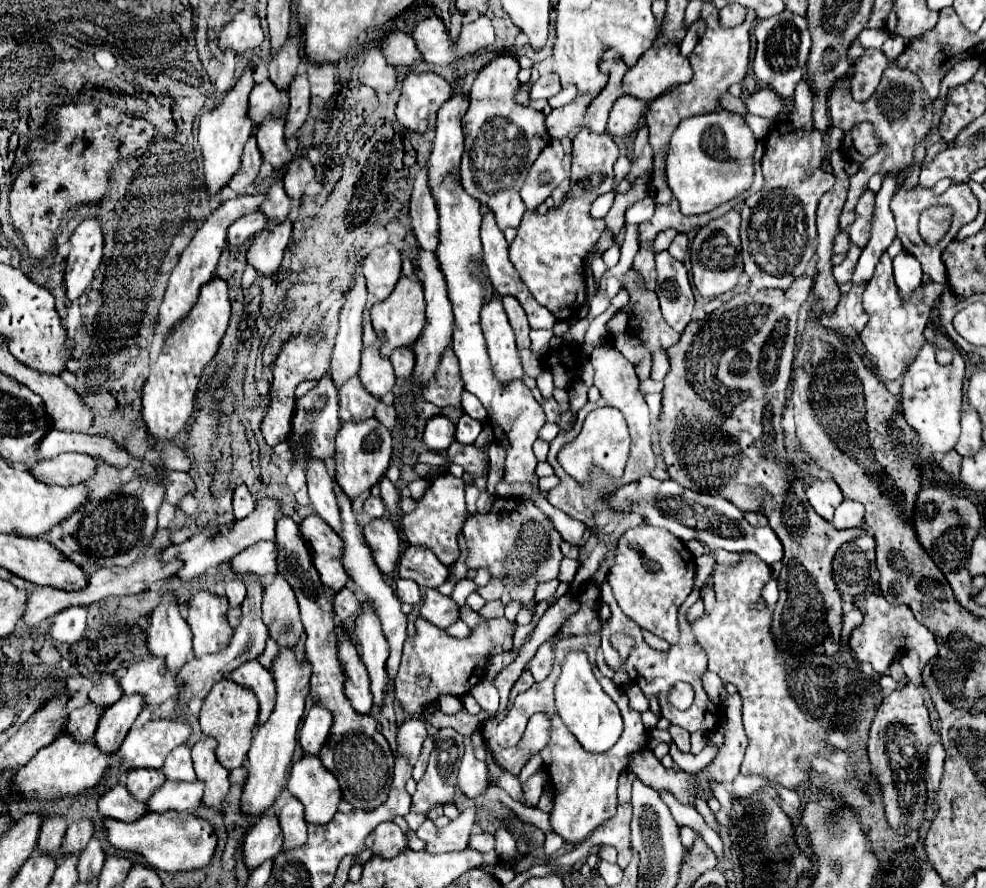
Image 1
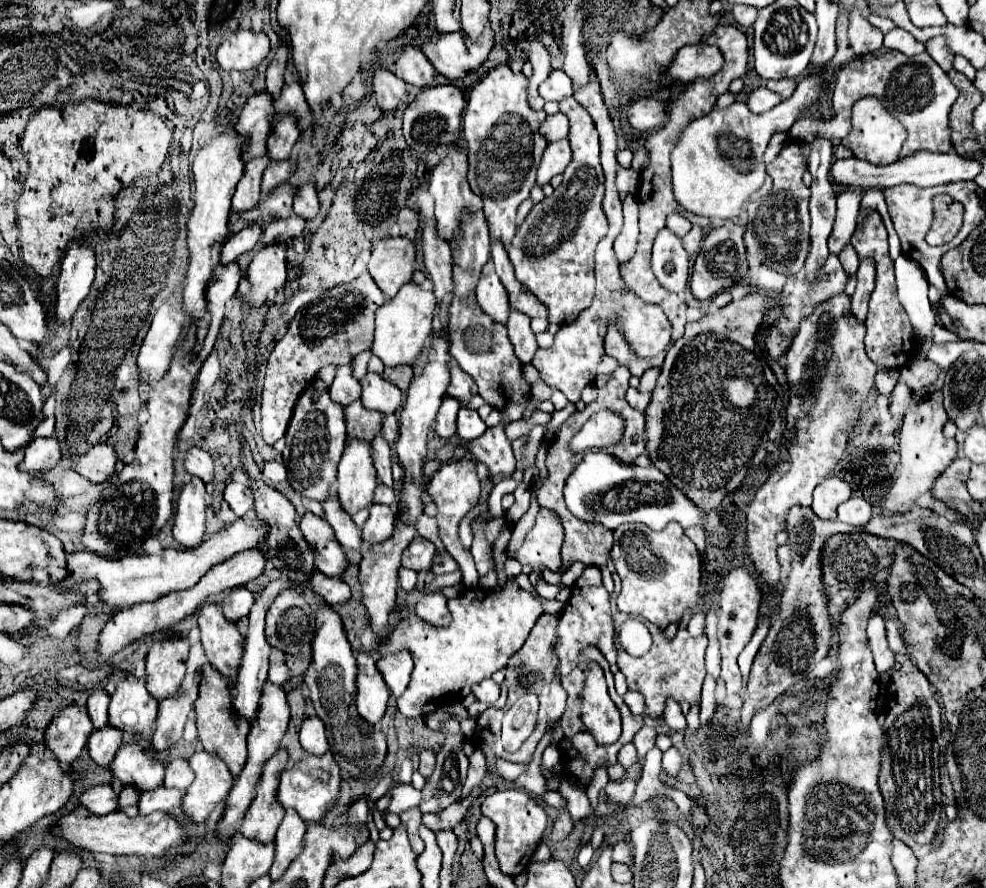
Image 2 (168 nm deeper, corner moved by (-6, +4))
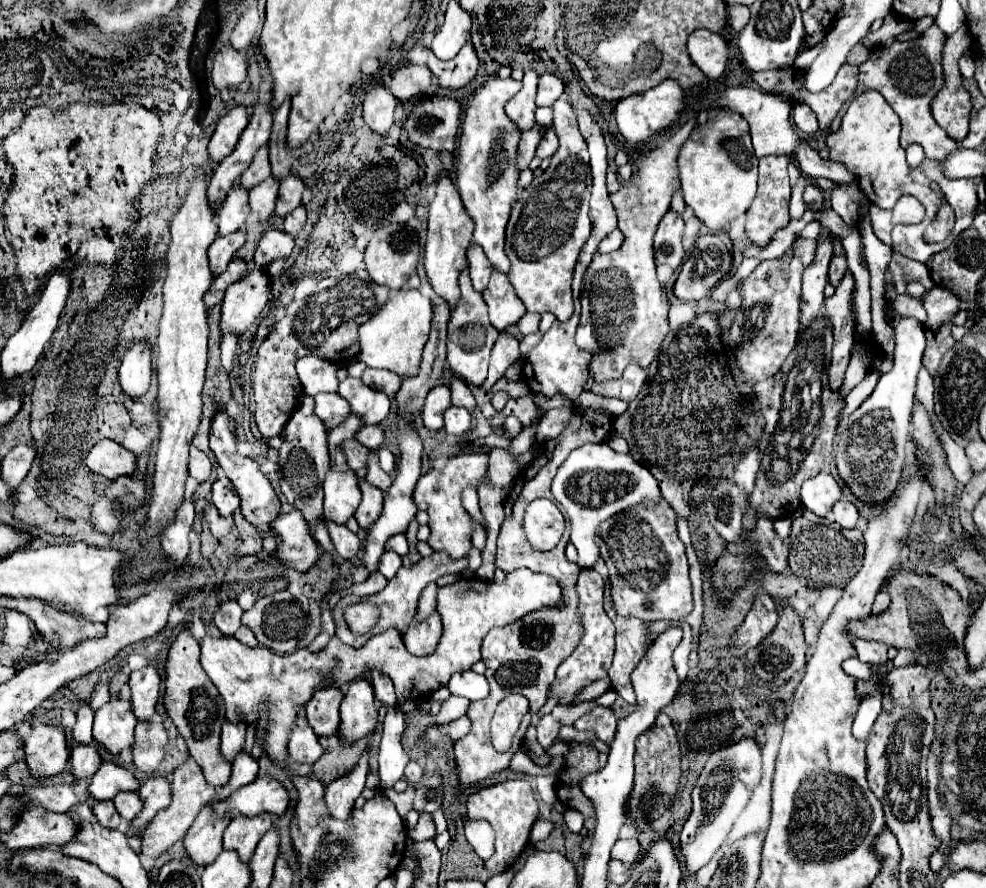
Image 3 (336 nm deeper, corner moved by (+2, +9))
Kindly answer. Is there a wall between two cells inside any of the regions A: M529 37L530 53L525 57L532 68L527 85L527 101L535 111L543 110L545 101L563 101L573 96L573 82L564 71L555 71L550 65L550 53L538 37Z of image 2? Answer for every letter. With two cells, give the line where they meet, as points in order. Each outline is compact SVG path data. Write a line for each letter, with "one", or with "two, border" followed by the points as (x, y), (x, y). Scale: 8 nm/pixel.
A: two, border (552, 69), (538, 86), (538, 93), (545, 100)

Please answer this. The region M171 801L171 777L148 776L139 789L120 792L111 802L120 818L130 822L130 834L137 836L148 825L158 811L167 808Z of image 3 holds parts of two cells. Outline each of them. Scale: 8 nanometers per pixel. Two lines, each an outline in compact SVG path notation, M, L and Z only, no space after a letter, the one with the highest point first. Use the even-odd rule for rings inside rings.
M148 776L147 782L141 784L136 791L142 800L142 811L130 821L130 834L137 836L148 825L158 811L167 808L171 801L171 777Z
M135 791L120 792L111 800L120 818L130 822L142 811L142 800Z

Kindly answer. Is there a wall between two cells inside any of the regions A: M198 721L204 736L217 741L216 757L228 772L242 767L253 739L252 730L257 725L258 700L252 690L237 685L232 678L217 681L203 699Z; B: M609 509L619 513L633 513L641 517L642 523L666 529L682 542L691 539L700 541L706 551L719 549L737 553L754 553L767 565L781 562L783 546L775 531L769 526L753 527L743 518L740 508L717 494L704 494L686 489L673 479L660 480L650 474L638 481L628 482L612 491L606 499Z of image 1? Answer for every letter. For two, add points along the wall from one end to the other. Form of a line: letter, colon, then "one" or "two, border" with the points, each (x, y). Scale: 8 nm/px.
A: one
B: one

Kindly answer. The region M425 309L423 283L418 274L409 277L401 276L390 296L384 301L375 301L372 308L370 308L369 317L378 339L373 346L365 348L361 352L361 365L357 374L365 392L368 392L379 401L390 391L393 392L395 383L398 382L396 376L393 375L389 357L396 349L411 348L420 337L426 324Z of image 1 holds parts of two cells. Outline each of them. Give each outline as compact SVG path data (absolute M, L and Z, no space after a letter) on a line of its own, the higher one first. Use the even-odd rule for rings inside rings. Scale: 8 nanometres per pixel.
M418 274L409 277L401 276L394 291L387 299L380 302L375 301L369 310L369 317L376 335L381 338L381 357L389 358L396 349L411 348L413 346L420 334L422 334L426 324L425 309L426 301L423 283Z
M381 338L373 346L361 352L361 365L357 373L365 392L381 400L386 394L393 392L398 382L393 375L393 368L389 358L380 356Z

